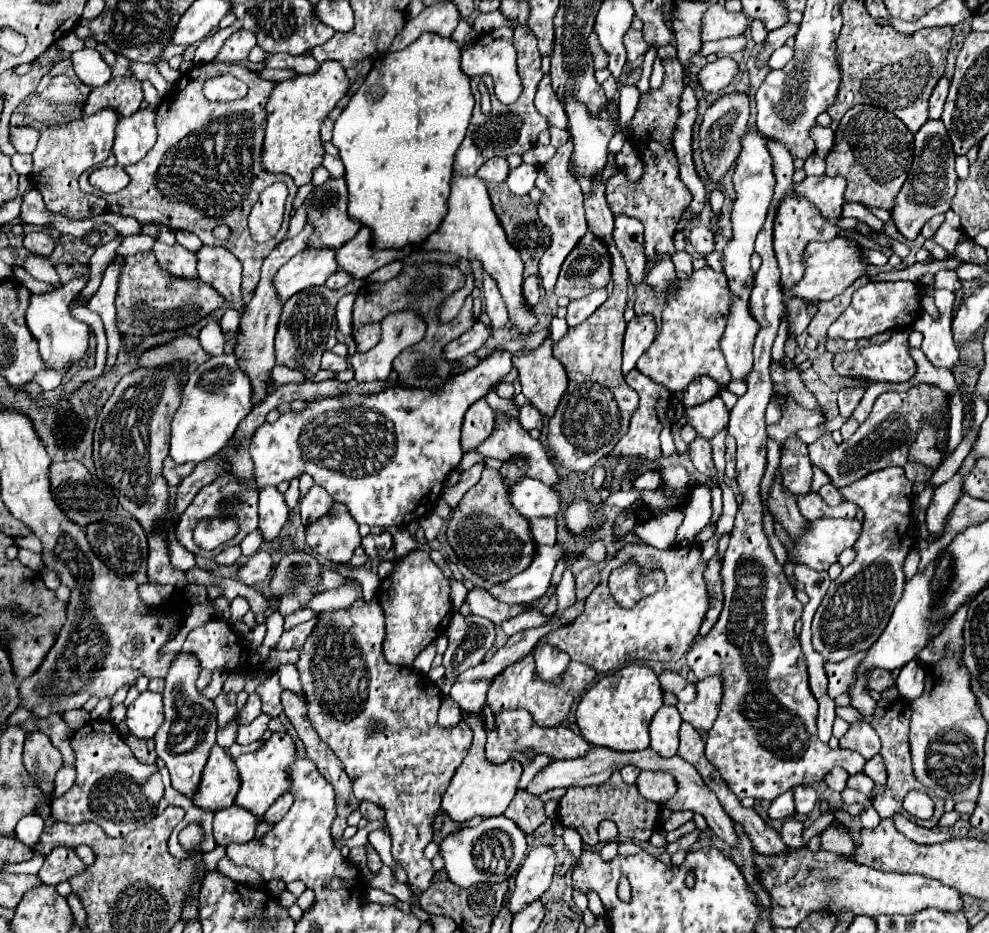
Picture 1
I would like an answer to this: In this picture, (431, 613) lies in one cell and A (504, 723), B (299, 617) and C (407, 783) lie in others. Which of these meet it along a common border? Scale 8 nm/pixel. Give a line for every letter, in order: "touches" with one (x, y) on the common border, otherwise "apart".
A: apart
B: apart
C: touches (385, 637)

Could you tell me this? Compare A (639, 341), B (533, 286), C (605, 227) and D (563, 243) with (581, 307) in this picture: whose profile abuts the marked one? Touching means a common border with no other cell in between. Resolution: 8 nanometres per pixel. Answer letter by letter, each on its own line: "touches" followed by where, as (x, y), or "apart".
A: apart
B: apart
C: touches (590, 314)
D: apart

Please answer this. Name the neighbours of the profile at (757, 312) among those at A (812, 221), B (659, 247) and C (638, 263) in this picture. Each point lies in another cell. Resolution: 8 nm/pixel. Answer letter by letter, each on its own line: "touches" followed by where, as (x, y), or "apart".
A: touches (773, 245)
B: apart
C: apart

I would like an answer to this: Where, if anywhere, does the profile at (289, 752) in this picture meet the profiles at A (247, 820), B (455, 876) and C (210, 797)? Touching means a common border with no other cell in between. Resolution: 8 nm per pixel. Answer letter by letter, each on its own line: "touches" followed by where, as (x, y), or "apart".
A: touches (248, 811)
B: apart
C: touches (239, 779)

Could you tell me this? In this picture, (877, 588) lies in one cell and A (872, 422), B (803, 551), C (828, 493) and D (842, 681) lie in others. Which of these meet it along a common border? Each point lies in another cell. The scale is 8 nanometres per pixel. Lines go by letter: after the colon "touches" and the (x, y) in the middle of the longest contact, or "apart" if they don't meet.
A: touches (878, 470)
B: touches (859, 534)
C: touches (839, 493)
D: touches (847, 657)

